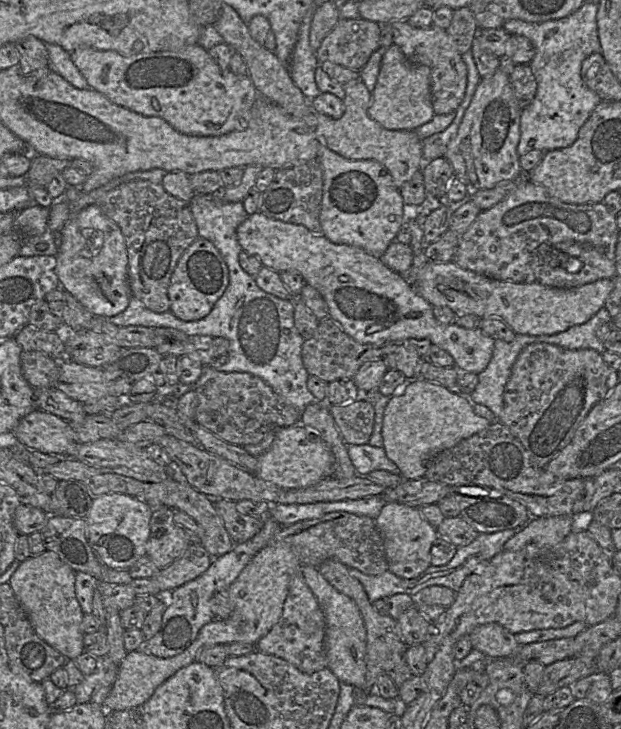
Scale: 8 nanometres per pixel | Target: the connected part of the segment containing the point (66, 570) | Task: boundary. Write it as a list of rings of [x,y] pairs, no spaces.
[[[46,549],[28,558],[14,577],[36,633],[57,648],[84,648],[84,612],[76,590],[77,571],[57,552]]]

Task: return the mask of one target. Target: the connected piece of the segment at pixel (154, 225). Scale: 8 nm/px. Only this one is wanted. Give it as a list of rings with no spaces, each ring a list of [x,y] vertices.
[[[132,180],[110,190],[100,206],[105,215],[119,226],[125,238],[128,254],[128,279],[132,296],[141,300],[146,308],[153,312],[169,311],[168,289],[173,271],[181,255],[199,236],[189,201],[172,196],[164,189],[162,183]]]

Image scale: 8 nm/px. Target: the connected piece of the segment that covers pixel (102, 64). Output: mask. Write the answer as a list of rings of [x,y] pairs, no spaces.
[[[199,44],[178,51],[157,51],[124,56],[116,51],[80,48],[71,53],[71,59],[87,83],[113,103],[143,116],[160,117],[177,131],[199,136],[220,136],[244,129],[248,113],[260,95],[248,75],[238,76],[231,70],[222,70]]]

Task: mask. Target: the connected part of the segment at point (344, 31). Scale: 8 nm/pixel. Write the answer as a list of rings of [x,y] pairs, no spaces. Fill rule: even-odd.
[[[340,18],[332,30],[323,38],[319,48],[315,51],[315,55],[318,65],[329,61],[359,71],[365,66],[371,55],[380,48],[380,28],[377,22],[364,18]]]

